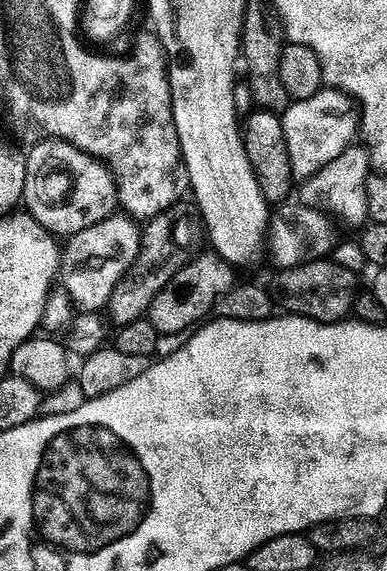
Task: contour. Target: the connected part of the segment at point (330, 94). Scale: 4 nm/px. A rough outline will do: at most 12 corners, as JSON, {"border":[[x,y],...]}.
{"border":[[322,88],[282,111],[294,181],[310,178],[351,144],[346,97]]}

